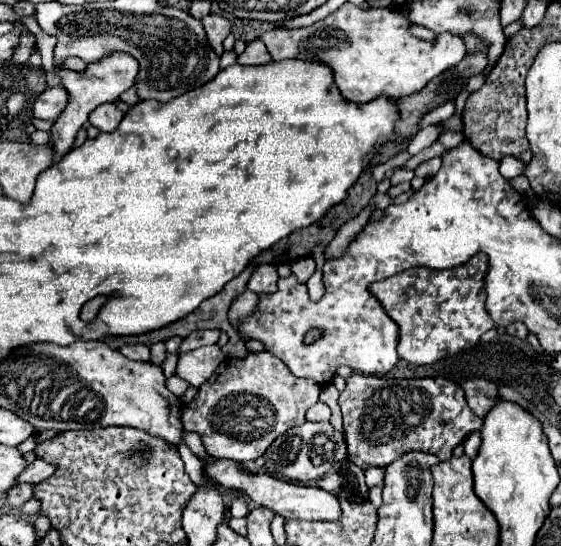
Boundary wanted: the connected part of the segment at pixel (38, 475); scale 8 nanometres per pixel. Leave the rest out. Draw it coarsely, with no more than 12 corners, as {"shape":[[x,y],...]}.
{"shape":[[34,460],[16,482],[38,484],[54,474],[54,464]]}

